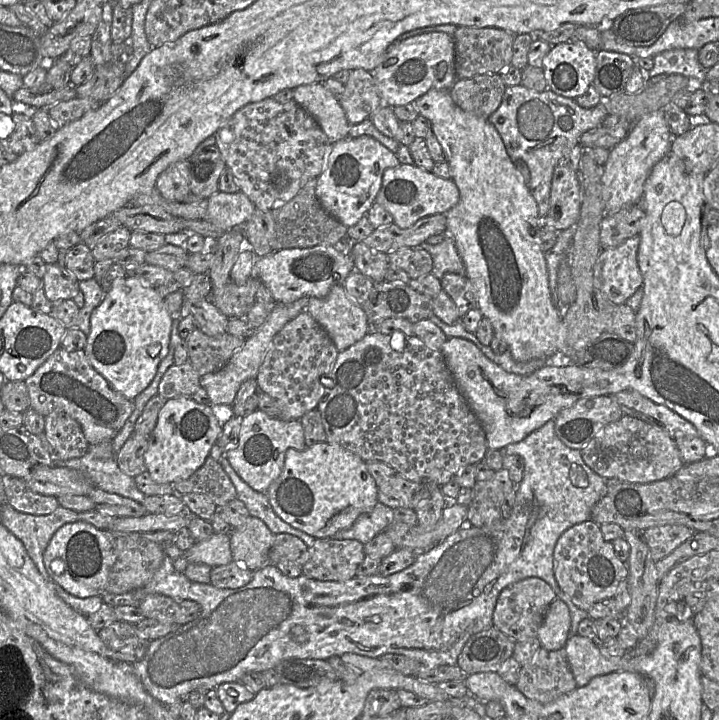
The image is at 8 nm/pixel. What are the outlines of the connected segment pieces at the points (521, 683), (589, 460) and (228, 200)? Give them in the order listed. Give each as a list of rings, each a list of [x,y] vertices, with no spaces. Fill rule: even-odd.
[[[540,648],[532,661],[521,667],[516,688],[528,699],[550,703],[577,688],[566,650]]]
[[[629,415],[606,425],[580,453],[585,464],[601,477],[626,483],[670,478],[685,464],[675,441],[666,431]]]
[[[217,191],[208,198],[205,220],[227,232],[243,227],[255,209],[254,203],[241,191]]]

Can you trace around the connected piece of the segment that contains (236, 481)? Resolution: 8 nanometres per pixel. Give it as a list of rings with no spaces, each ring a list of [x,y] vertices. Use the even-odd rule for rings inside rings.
[[[222,456],[219,462],[233,483],[237,498],[244,503],[252,517],[262,520],[274,535],[279,533],[291,534],[300,538],[308,547],[314,544],[316,538],[284,522],[274,512],[266,493],[255,491],[246,484],[231,467],[225,457]]]

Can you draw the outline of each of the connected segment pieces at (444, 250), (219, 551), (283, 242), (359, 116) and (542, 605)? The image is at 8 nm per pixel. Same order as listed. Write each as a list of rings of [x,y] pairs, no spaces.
[[[447,236],[437,245],[424,242],[419,247],[431,255],[433,260],[431,273],[439,280],[447,273],[455,273],[462,276],[466,275],[465,265],[452,237]]]
[[[212,534],[209,538],[195,542],[182,556],[173,560],[178,572],[184,573],[189,563],[206,564],[213,567],[233,561],[230,547],[230,534]]]
[[[311,179],[289,202],[270,212],[275,222],[277,250],[310,248],[317,245],[335,246],[347,238],[347,227],[331,216],[316,197],[317,179]]]
[[[362,68],[350,70],[340,104],[351,125],[363,122],[382,106],[376,82],[369,71]]]
[[[537,577],[518,581],[505,589],[498,596],[493,613],[493,626],[515,642],[536,637],[550,604],[557,598],[552,587]]]

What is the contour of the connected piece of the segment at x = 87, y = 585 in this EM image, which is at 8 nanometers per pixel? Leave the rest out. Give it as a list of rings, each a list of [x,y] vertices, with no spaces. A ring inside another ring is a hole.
[[[81,520],[64,524],[51,538],[43,561],[50,579],[68,593],[79,598],[101,595],[115,562],[115,536]]]

